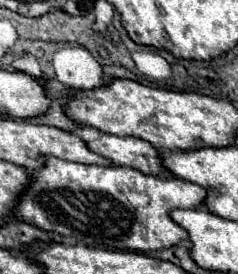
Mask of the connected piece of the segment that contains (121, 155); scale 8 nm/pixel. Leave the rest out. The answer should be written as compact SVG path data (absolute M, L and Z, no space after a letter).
M102 135L100 139L88 141L88 149L104 159L110 159L112 165L132 167L146 175L164 175L172 177L158 159L158 151L142 139L136 137L118 137L118 135Z

